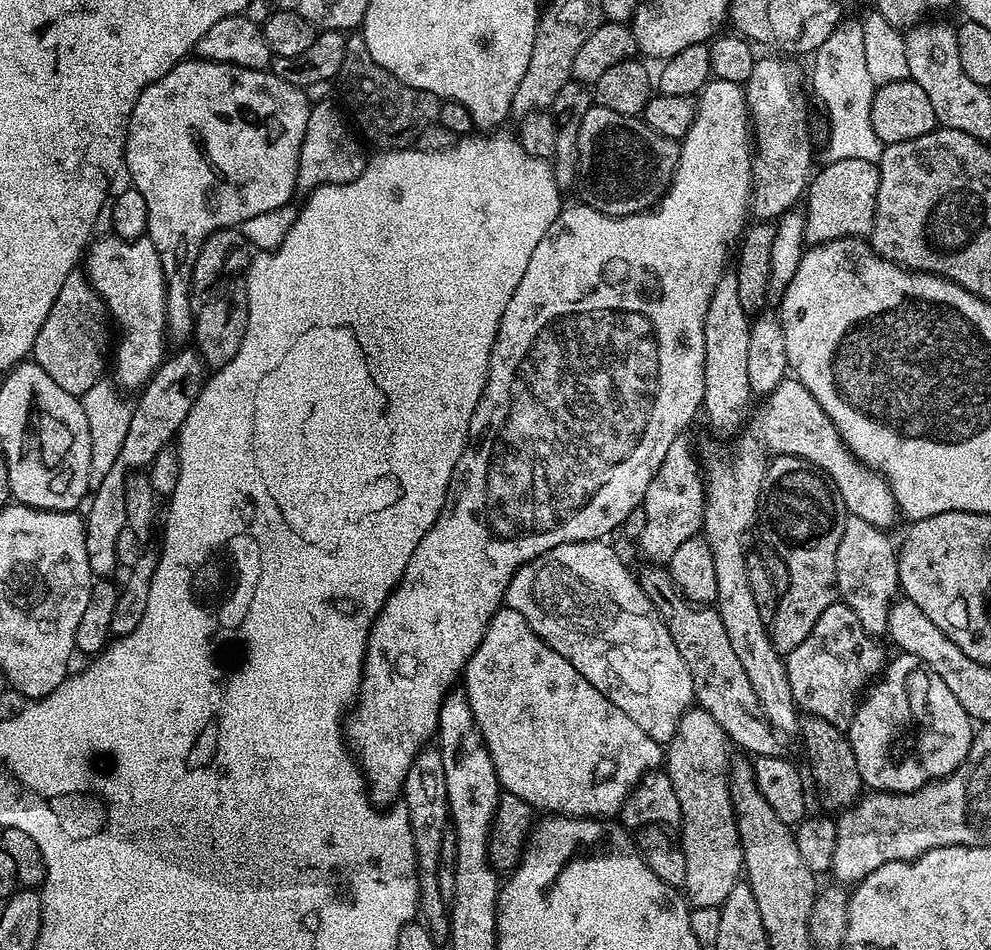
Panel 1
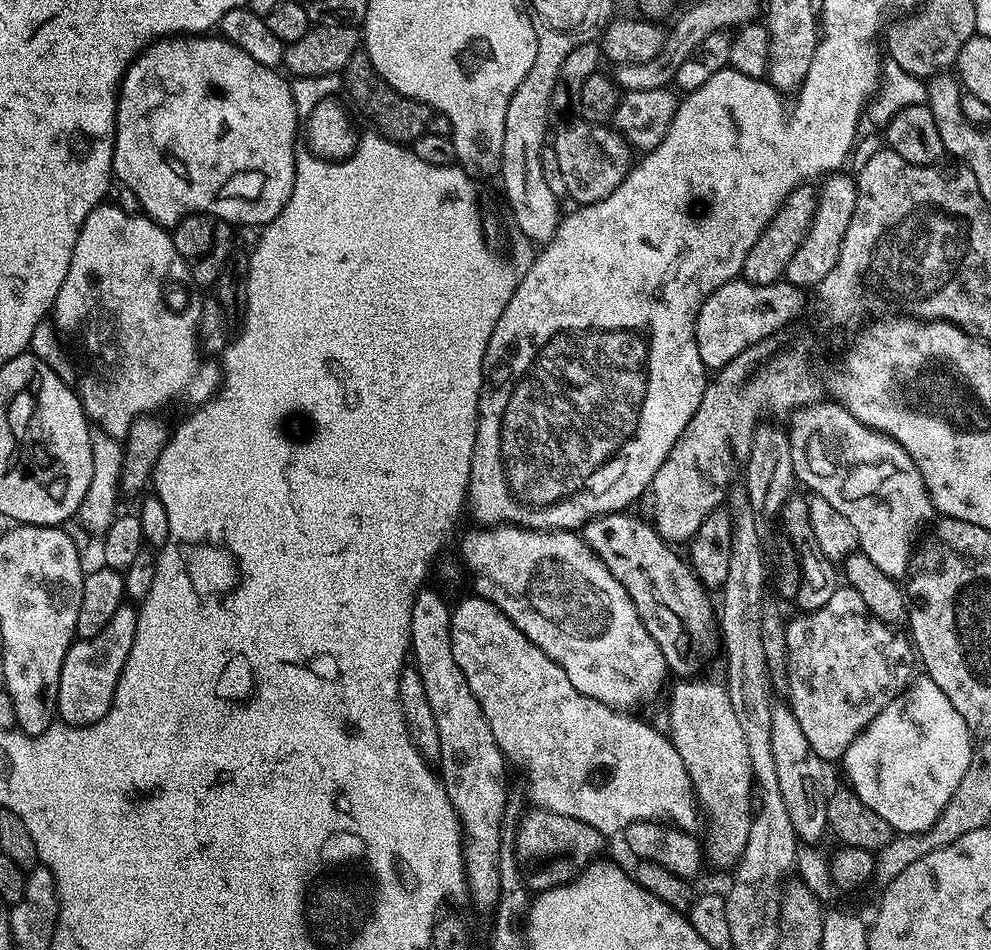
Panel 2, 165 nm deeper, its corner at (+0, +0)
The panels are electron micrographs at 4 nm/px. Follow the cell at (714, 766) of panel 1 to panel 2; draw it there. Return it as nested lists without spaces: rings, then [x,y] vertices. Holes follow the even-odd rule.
[[[681,679],[680,685],[673,690],[668,700],[666,732],[674,750],[678,750],[678,758],[682,758],[682,766],[686,766],[686,774],[690,774],[703,819],[708,819],[707,863],[712,863],[716,868],[732,870],[739,865],[746,850],[754,815],[750,750],[742,735],[738,714],[734,714],[734,706],[730,706],[727,687],[719,679],[700,679]]]

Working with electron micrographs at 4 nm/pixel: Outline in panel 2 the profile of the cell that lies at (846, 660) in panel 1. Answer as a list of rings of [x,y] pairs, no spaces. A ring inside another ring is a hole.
[[[840,586],[834,590],[826,605],[813,612],[801,611],[787,621],[786,646],[789,647],[788,687],[786,703],[810,742],[810,750],[825,762],[839,761],[850,742],[895,696],[905,692],[914,679],[914,645],[903,631],[879,620],[862,602],[858,590]]]

